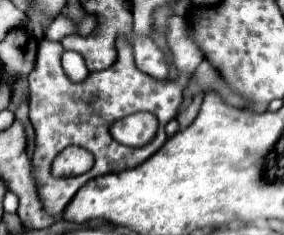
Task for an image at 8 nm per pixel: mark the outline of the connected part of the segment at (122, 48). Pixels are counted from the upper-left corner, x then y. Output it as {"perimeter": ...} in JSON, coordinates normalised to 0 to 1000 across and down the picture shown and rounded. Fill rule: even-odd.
{"perimeter":[[[606,68],[592,94],[592,187],[613,238],[613,281],[627,289],[630,332],[556,349],[528,323],[500,323],[500,306],[472,272],[465,187],[437,162],[408,170],[415,247],[408,264],[359,306],[317,306],[303,340],[289,349],[246,349],[246,332],[225,315],[211,281],[211,179],[148,170],[134,187],[134,238],[127,281],[99,315],[99,374],[106,374],[106,511],[127,553],[127,638],[120,638],[120,749],[141,791],[141,843],[155,851],[162,894],[197,919],[211,911],[239,860],[261,843],[261,826],[324,757],[387,740],[387,732],[430,732],[444,715],[472,715],[500,689],[514,689],[542,647],[556,647],[585,604],[577,536],[620,502],[627,460],[641,443],[641,383],[658,366],[669,315],[697,289],[697,272],[718,255],[718,230],[697,196],[697,179],[676,153],[669,102],[655,68]],[[493,460],[521,460],[528,485],[556,502],[556,562],[549,579],[500,630],[451,630],[394,596],[380,545],[394,519],[493,477]],[[254,613],[282,613],[310,647],[331,655],[331,706],[303,740],[282,749],[239,749],[239,757],[197,757],[183,749],[183,689],[190,672]]]}

